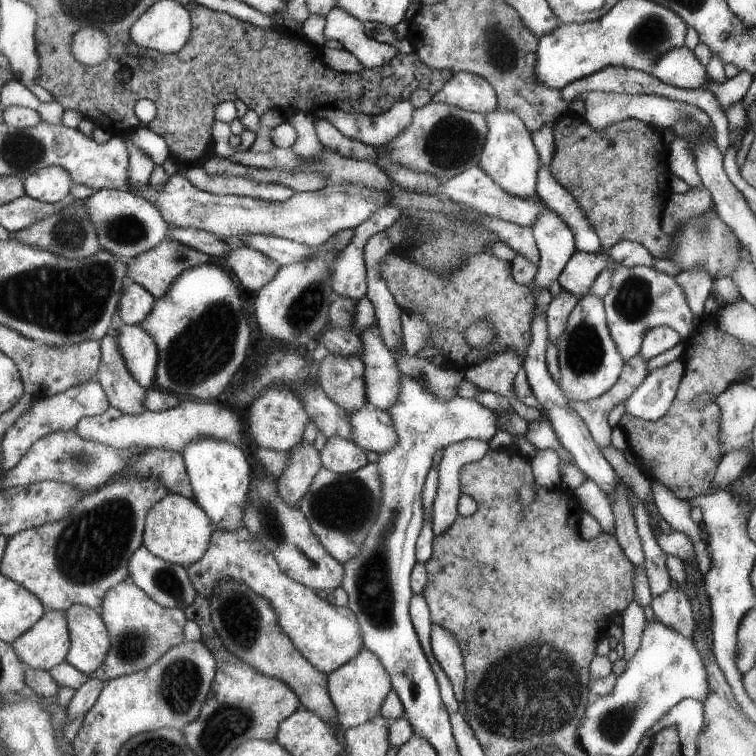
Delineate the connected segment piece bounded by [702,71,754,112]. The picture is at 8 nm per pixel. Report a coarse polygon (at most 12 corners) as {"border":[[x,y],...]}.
{"border":[[740,71],[723,83],[709,79],[710,90],[726,112],[741,102],[753,74]]}

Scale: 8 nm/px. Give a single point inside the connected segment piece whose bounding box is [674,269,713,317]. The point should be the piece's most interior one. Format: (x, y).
(696, 283)

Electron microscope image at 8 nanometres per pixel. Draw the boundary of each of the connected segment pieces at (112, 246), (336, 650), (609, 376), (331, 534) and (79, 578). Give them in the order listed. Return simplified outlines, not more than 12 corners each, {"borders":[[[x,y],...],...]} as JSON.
{"borders":[[[100,189],[82,199],[101,248],[127,260],[169,224],[145,198]],[[246,527],[214,529],[197,592],[246,583],[329,675],[364,648],[354,611],[322,600]],[[582,297],[557,341],[561,391],[607,393],[624,361],[603,298]],[[374,459],[344,474],[323,466],[298,509],[344,564],[379,513]],[[119,479],[12,537],[1,571],[45,602],[99,610],[168,493]]]}

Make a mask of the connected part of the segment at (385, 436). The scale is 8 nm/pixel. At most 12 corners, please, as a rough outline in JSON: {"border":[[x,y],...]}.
{"border":[[388,411],[348,414],[353,442],[377,455],[397,445]]}

